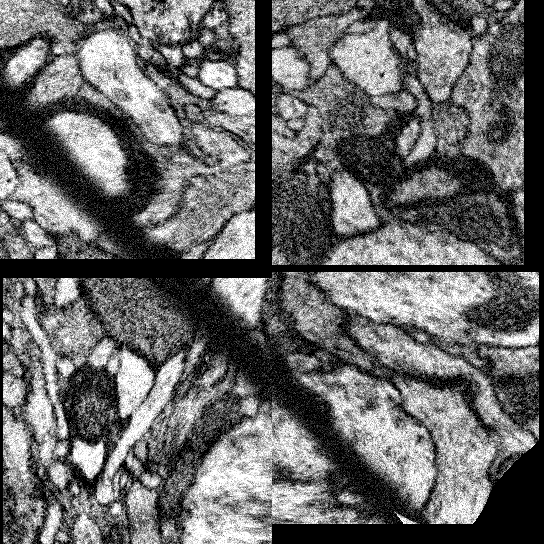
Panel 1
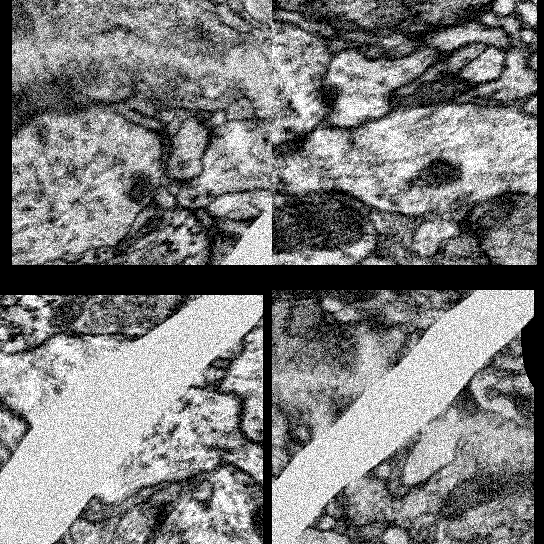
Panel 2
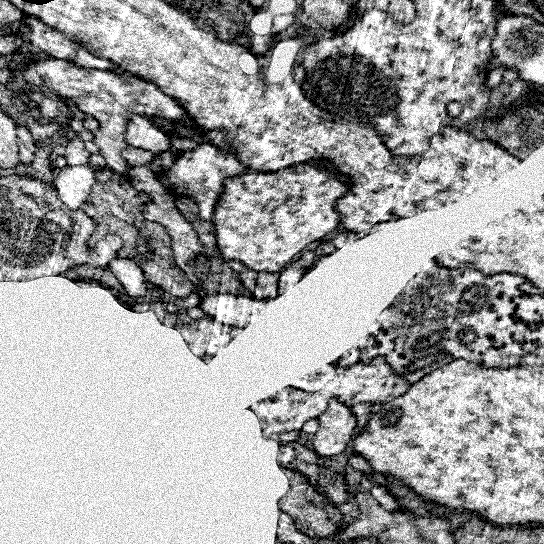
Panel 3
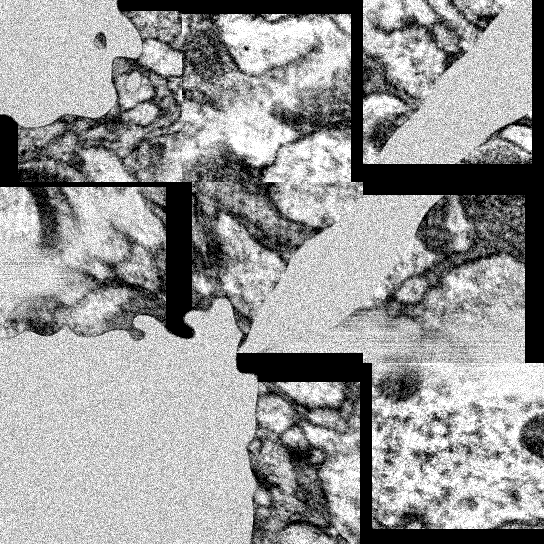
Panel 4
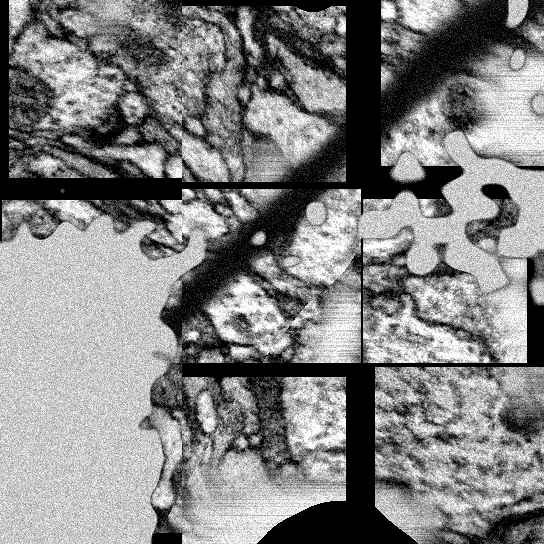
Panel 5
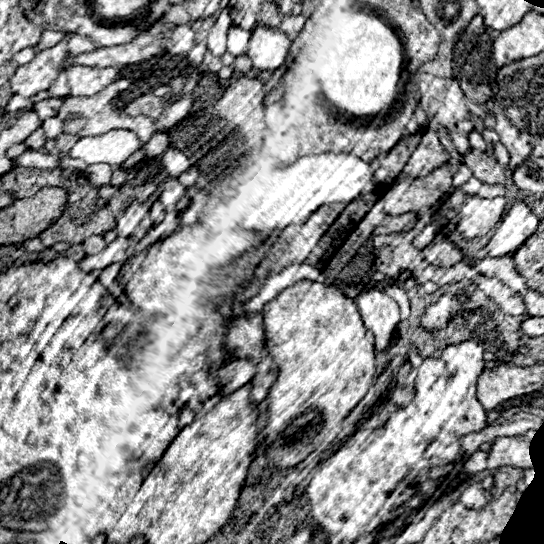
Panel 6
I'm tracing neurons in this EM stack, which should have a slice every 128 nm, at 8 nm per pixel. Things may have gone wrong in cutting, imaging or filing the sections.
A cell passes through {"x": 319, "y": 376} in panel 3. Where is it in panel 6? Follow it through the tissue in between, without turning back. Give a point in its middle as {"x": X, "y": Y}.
{"x": 273, "y": 196}

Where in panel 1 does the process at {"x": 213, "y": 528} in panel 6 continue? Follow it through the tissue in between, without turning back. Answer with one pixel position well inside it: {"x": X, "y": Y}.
{"x": 452, "y": 517}

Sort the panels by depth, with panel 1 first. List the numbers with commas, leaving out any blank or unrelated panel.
1, 5, 4, 6, 2, 3

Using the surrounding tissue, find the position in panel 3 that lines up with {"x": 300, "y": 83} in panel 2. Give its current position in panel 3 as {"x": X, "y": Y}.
{"x": 267, "y": 204}

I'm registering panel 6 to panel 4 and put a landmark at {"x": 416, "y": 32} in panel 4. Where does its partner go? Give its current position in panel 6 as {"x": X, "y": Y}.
{"x": 382, "y": 491}

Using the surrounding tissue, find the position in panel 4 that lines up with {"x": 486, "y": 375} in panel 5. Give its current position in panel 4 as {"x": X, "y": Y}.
{"x": 507, "y": 395}

